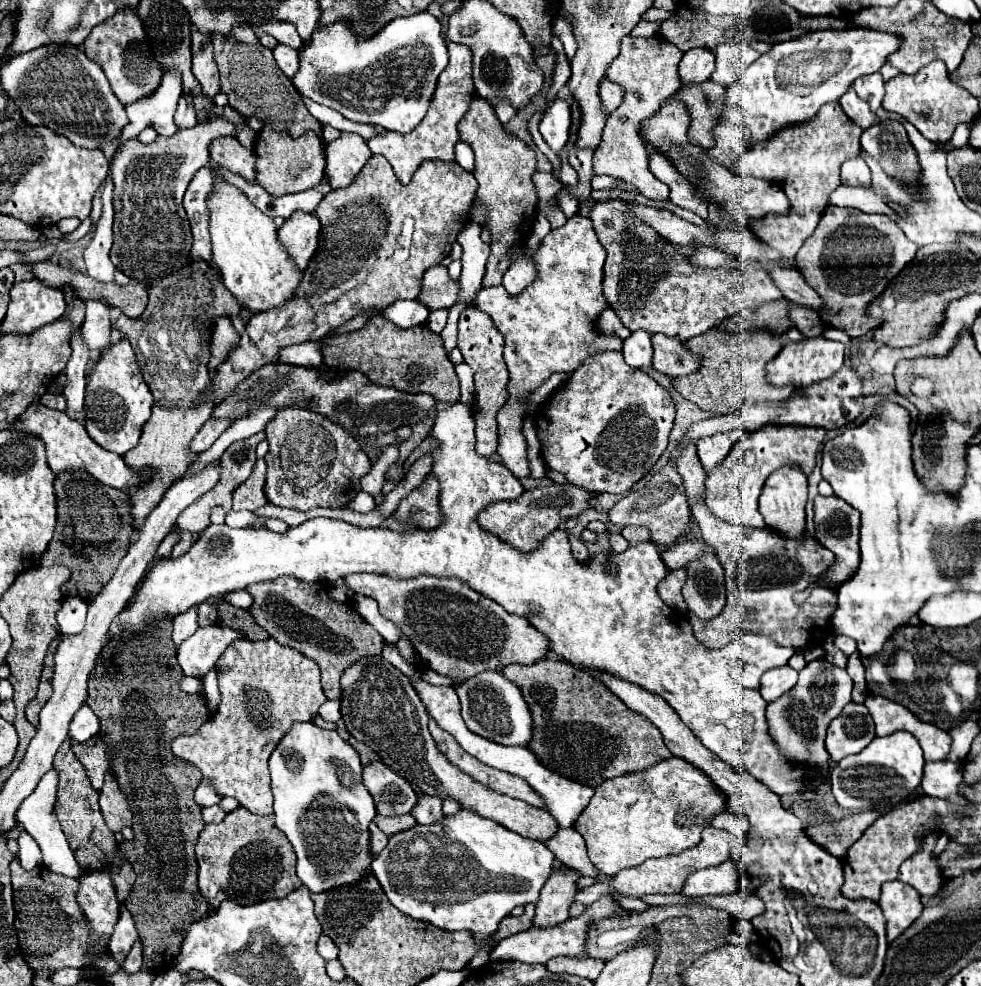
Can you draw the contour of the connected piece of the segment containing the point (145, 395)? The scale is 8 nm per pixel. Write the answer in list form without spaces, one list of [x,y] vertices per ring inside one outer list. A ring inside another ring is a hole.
[[[120,340],[110,346],[108,354],[104,354],[94,366],[88,382],[86,382],[86,432],[88,436],[110,452],[128,452],[138,440],[142,426],[150,418],[154,398],[148,384],[138,374],[136,354],[128,340]]]

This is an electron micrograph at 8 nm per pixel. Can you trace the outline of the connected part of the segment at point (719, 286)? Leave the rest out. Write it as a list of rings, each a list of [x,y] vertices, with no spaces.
[[[622,198],[596,202],[590,210],[590,218],[600,244],[608,252],[602,280],[604,296],[630,332],[662,332],[684,340],[710,330],[724,318],[739,314],[744,309],[754,311],[762,302],[782,298],[782,292],[764,268],[702,270],[702,266],[694,266],[690,256],[662,240],[652,226],[636,218],[630,212],[628,202]]]

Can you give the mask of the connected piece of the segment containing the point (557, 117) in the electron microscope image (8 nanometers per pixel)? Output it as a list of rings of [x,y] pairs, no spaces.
[[[556,98],[540,122],[540,134],[554,152],[560,152],[568,142],[568,128],[570,128],[570,104],[566,100]]]

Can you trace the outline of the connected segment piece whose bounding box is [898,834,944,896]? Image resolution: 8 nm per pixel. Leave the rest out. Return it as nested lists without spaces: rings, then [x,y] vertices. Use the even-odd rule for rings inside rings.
[[[938,834],[926,836],[926,840],[922,842],[920,854],[914,854],[914,858],[906,860],[900,866],[898,880],[914,886],[920,896],[934,896],[944,886],[944,878],[936,866],[936,860],[932,858],[936,840],[938,840]]]

